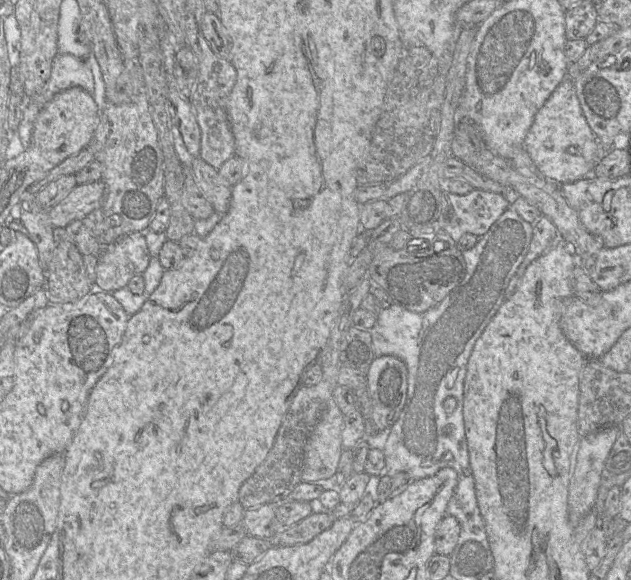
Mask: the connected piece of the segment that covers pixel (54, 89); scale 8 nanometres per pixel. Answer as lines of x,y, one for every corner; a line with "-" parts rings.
58,53
52,63
50,76
34,96
28,99
19,123
17,133
27,148
31,141
35,119
43,106
58,93
72,87
79,87
90,95
94,91
94,81
88,64
70,54

